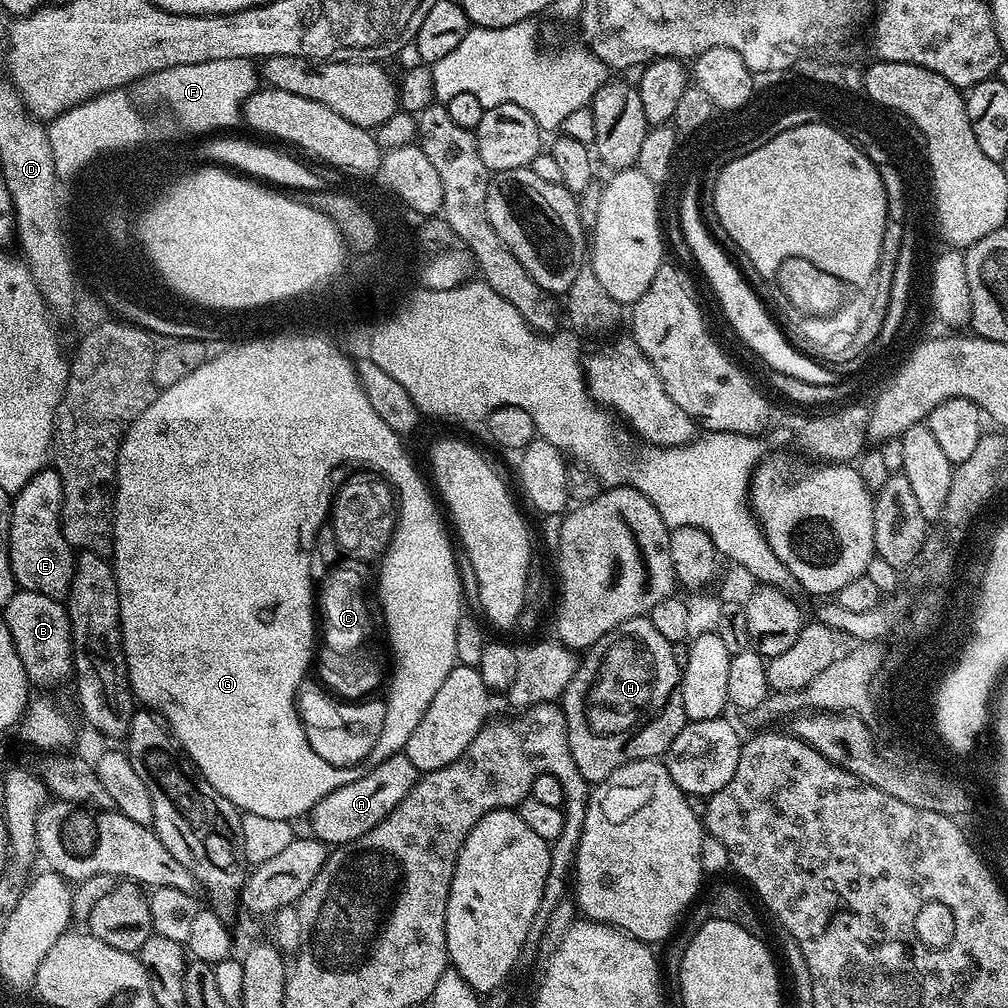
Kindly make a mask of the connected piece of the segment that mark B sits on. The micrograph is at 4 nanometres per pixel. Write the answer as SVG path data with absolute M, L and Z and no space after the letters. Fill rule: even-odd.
M17 590L10 602L3 605L2 619L14 638L18 658L22 658L22 666L33 685L60 684L73 675L72 623L61 601L46 594Z

